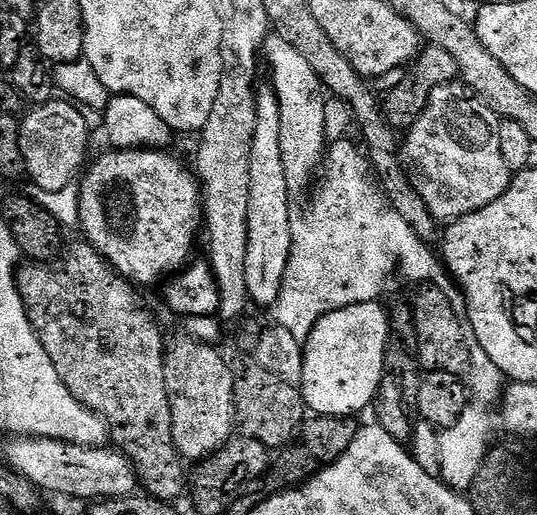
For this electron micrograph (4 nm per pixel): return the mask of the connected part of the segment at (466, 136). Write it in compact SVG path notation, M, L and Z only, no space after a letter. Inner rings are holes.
M456 80L432 92L429 104L425 104L425 112L421 112L411 129L406 131L399 158L403 162L409 184L417 188L417 196L425 200L429 212L440 223L450 224L456 218L493 204L493 200L500 198L509 188L513 171L505 168L505 160L501 160L500 121L499 115L494 114L486 102L467 89L462 81Z

